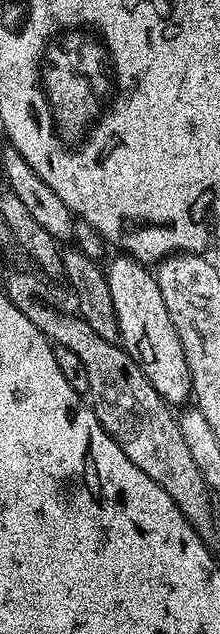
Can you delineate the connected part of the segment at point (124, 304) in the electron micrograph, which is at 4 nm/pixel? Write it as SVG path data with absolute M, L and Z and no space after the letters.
M119 253L116 256L115 260L111 259L106 264L105 270L109 281L109 293L113 297L113 309L117 309L121 346L141 367L141 371L149 379L149 384L153 385L166 403L186 404L193 395L191 374L185 361L181 337L177 337L177 329L173 329L169 309L165 309L161 285L157 285L150 266L140 263L138 259L132 259L126 253Z

